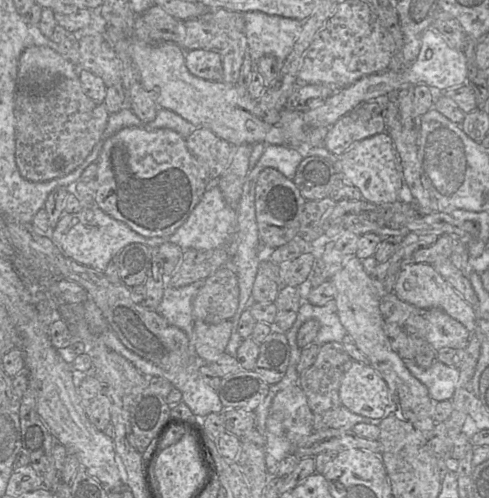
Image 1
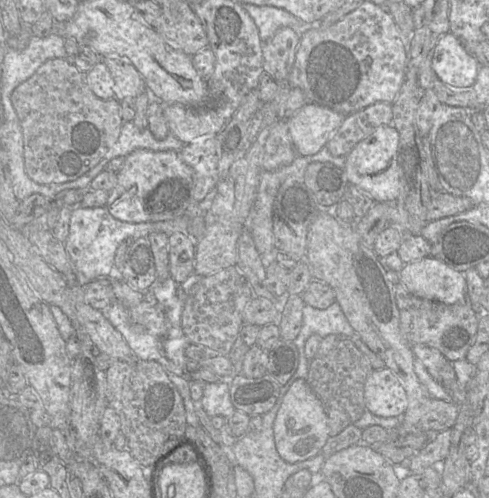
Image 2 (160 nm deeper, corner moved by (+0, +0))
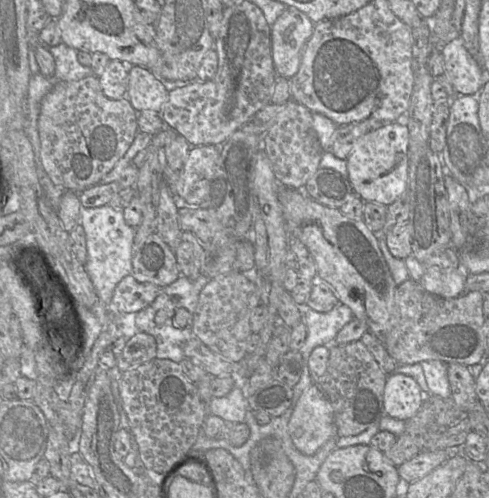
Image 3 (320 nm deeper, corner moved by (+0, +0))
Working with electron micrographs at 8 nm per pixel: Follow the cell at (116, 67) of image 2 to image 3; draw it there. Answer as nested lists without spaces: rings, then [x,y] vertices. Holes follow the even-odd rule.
[[[131,66],[128,70],[126,97],[137,112],[151,110],[160,113],[168,99],[166,82],[156,78],[142,66]]]

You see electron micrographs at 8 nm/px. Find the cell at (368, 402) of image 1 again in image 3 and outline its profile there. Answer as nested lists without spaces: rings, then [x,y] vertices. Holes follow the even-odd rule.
[[[400,373],[387,376],[383,393],[386,415],[406,422],[418,413],[424,401],[423,392],[413,378]]]

